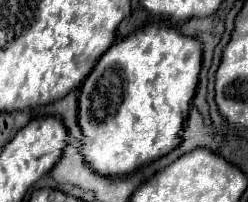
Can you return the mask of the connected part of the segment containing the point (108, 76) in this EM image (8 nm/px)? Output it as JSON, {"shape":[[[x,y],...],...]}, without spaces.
{"shape":[[[150,23],[122,41],[114,43],[96,63],[84,81],[78,97],[78,123],[86,141],[80,153],[88,165],[106,177],[124,177],[134,169],[168,155],[182,141],[182,129],[188,119],[190,101],[198,85],[202,63],[202,43],[196,37],[182,35],[168,23]]]}

